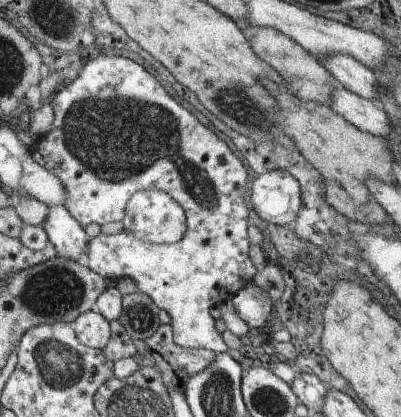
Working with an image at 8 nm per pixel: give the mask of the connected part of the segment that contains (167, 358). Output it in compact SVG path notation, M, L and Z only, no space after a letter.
M160 324L157 332L145 340L149 352L157 359L167 389L184 392L187 380L214 362L216 352L205 348L181 348L175 344L171 324Z

